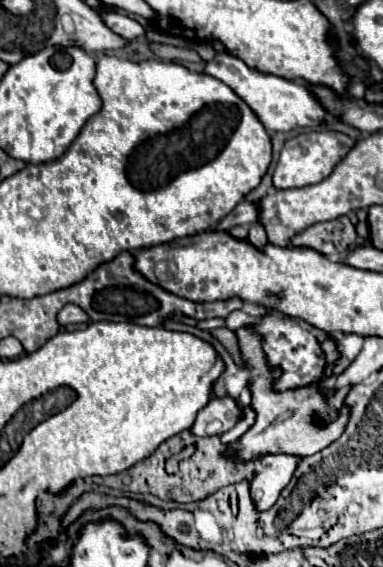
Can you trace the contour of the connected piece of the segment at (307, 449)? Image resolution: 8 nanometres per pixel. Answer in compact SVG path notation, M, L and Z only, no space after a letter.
M242 326L236 330L240 352L244 360L248 362L250 382L252 382L252 408L256 410L256 424L236 442L228 446L228 454L232 460L250 460L250 458L262 458L264 454L284 452L284 454L296 454L296 456L312 456L324 448L328 448L334 440L338 440L348 424L350 408L348 404L342 404L332 412L330 422L318 422L316 414L322 414L328 410L330 400L324 392L320 392L320 384L324 378L328 378L336 366L336 362L342 358L338 350L338 342L328 336L324 342L320 342L320 348L324 348L324 358L328 364L324 366L324 376L316 384L308 384L308 388L292 388L292 392L276 392L272 388L272 372L268 372L268 364L264 364L264 350L260 348L260 336L252 332L252 326Z

